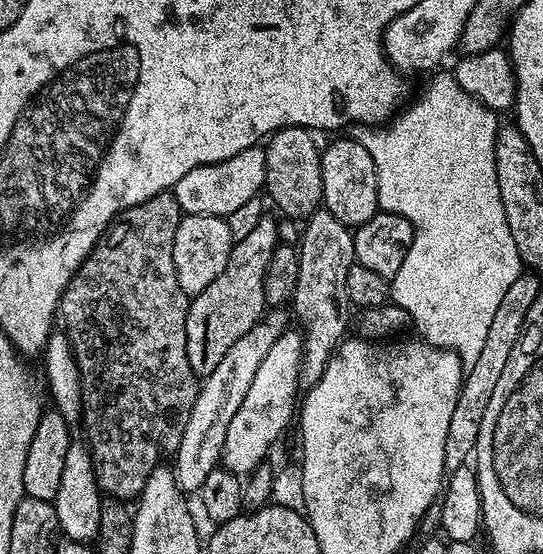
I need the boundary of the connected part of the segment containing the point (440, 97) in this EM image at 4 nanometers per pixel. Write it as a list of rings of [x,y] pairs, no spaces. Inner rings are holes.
[[[440,68],[431,75],[432,83],[428,90],[420,94],[420,99],[407,108],[401,109],[387,124],[375,128],[360,128],[355,131],[354,137],[370,152],[376,165],[376,173],[380,176],[380,210],[386,214],[397,214],[406,220],[416,230],[410,244],[410,252],[406,252],[406,260],[402,260],[402,268],[390,280],[390,298],[395,305],[401,306],[408,313],[409,319],[416,322],[415,333],[431,346],[441,346],[444,350],[452,350],[460,356],[465,367],[472,366],[474,360],[482,353],[482,343],[486,340],[486,332],[490,332],[490,323],[494,320],[494,312],[502,295],[514,280],[522,273],[522,263],[518,244],[514,244],[514,236],[510,236],[510,224],[506,224],[506,208],[502,206],[502,192],[498,190],[498,172],[496,171],[496,131],[498,129],[497,111],[486,108],[478,100],[474,100],[458,84],[455,73],[451,69]]]

